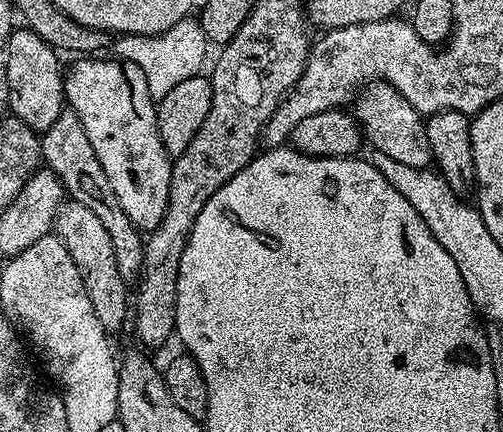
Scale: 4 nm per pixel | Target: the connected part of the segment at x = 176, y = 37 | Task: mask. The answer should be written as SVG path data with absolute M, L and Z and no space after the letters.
M195 16L183 17L174 27L166 32L159 33L153 37L134 37L131 35L120 35L114 41L114 53L121 61L134 63L146 75L146 83L150 95L159 99L166 95L166 91L178 87L178 83L185 79L197 76L208 57L210 43L205 39L200 30L200 22Z

